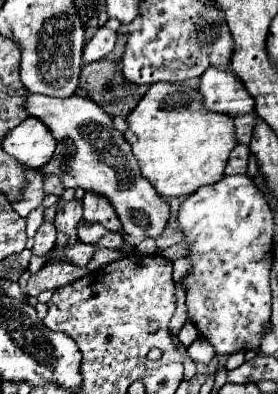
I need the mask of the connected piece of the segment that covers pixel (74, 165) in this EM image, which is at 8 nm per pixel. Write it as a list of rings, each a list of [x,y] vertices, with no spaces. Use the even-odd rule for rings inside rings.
[[[36,93],[28,95],[28,113],[42,119],[58,141],[50,163],[40,169],[42,175],[60,177],[64,189],[84,189],[106,197],[116,209],[124,233],[130,237],[162,235],[170,217],[170,205],[156,195],[152,185],[140,175],[132,151],[128,151],[128,143],[124,143],[122,133],[112,127],[110,115],[100,111],[100,107],[84,95],[60,99]]]

